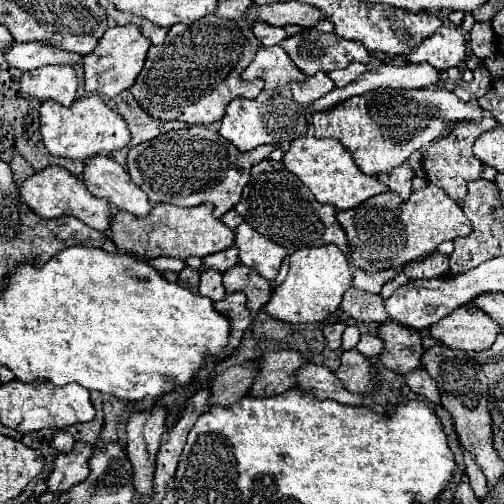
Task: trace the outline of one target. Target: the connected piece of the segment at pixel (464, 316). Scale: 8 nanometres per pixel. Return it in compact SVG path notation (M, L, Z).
M463 305L431 327L431 335L449 349L485 351L501 333L499 323L475 305Z

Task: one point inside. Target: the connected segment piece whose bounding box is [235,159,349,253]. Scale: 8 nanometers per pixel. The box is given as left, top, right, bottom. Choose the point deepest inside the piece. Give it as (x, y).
(273, 203)

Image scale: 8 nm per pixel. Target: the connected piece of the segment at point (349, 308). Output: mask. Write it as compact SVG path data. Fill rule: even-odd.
M351 287L343 295L341 309L345 313L349 313L355 321L363 321L363 323L383 323L389 317L385 307L383 307L383 297L381 295L359 291L355 287Z

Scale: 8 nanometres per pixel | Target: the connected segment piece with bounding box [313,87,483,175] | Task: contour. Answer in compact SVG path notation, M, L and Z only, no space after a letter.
M427 87L427 89L375 89L367 95L359 95L353 99L347 99L339 105L335 105L329 111L317 111L313 113L313 131L315 137L333 137L343 143L345 149L353 153L353 159L367 175L377 175L383 171L391 171L393 167L405 163L413 151L419 151L421 147L427 147L431 141L435 141L445 131L451 131L451 127L459 121L479 121L483 117L481 105L473 101L461 101L453 91L441 89L441 87Z

